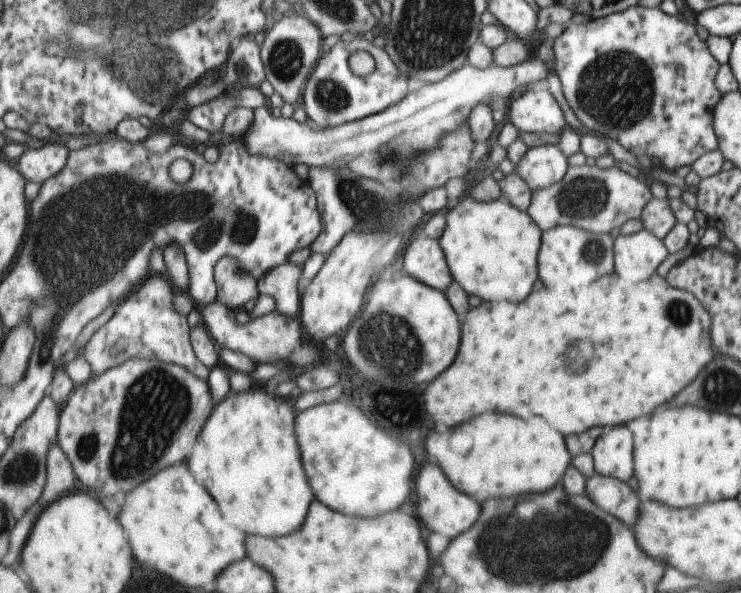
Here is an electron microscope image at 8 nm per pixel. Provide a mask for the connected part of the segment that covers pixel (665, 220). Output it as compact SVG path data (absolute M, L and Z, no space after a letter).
M666 199L649 200L648 205L641 212L640 222L642 229L655 234L661 240L675 227L675 212Z

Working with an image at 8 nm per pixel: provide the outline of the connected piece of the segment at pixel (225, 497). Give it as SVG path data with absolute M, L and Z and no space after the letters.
M255 385L255 388L252 386L247 392L237 393L233 391L224 402L216 404L215 412L213 412L213 420L210 417L208 423L205 424L205 432L201 432L199 442L197 442L197 448L193 450L193 456L189 458L189 468L193 468L193 472L197 472L197 476L201 476L201 482L209 488L209 494L215 500L221 517L234 523L242 532L261 534L261 536L273 536L273 538L287 536L287 534L297 532L301 528L301 524L305 522L305 518L307 518L307 514L310 512L313 504L311 500L315 496L313 496L313 490L311 490L311 486L307 482L307 472L305 472L305 466L303 466L303 460L301 460L301 446L299 446L299 440L297 440L297 434L295 434L297 416L298 412L294 402L290 398L283 398L276 395L271 396L262 387Z

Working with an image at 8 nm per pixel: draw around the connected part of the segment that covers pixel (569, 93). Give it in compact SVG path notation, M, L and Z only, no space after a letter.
M637 4L622 12L592 18L585 25L568 23L563 33L553 40L553 59L554 72L561 82L563 97L579 122L584 124L589 131L602 134L605 138L617 142L621 148L629 151L634 157L647 156L658 162L657 168L676 171L681 166L690 166L703 154L718 148L718 141L712 126L712 113L722 96L715 84L715 77L720 68L708 52L707 46L697 38L695 28L691 26L691 23L687 24L687 22L683 22L683 19L679 20L675 16L667 16L658 7L646 8Z

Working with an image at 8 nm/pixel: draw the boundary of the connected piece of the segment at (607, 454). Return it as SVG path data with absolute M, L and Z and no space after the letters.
M613 426L603 428L599 438L589 452L592 457L593 467L597 475L612 477L616 480L626 482L634 474L634 446L631 440L631 432L625 426Z

